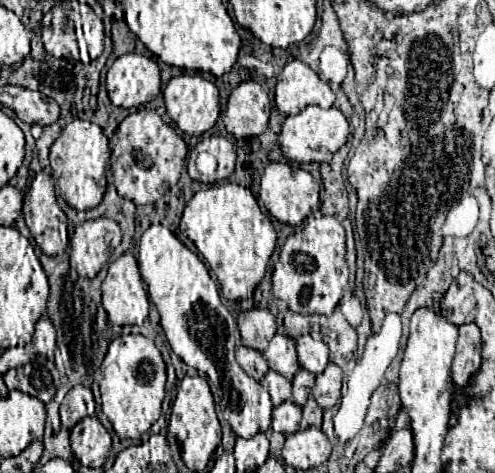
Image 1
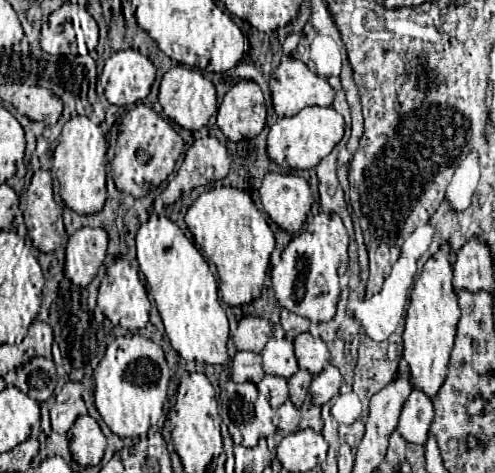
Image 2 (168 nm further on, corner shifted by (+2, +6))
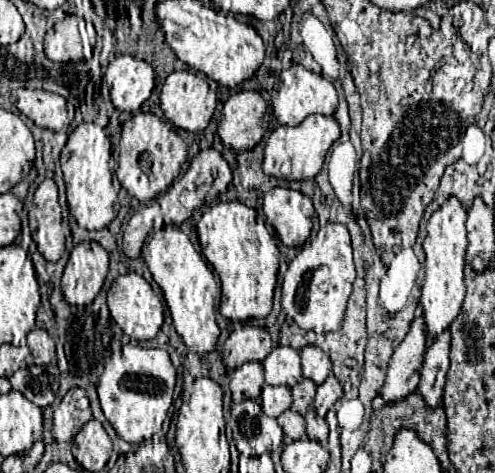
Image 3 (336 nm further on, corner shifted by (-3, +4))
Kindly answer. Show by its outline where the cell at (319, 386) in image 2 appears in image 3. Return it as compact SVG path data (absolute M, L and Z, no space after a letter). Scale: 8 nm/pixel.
M330 374L326 378L324 384L318 386L316 398L314 398L314 408L318 412L318 416L326 416L326 412L342 398L342 386L338 382L338 378L334 374Z

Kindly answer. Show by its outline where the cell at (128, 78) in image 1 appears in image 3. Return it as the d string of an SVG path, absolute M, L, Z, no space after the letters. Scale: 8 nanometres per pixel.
M128 54L118 56L108 64L103 82L110 88L110 98L112 98L112 104L116 110L136 112L150 98L150 94L154 90L154 68L136 56L128 56Z

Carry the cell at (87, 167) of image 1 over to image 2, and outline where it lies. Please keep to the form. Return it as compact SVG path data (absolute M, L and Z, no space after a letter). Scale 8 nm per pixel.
M87 116L71 118L59 136L59 144L53 154L53 170L61 184L61 198L67 208L77 214L95 214L107 200L105 190L105 168L107 168L107 140L97 124Z

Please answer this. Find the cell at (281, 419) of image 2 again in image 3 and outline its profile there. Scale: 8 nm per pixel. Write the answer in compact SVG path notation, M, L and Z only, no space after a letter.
M292 408L286 410L286 412L282 412L282 414L278 416L278 424L280 424L280 428L284 430L284 434L286 434L288 438L292 438L292 440L302 440L302 438L306 438L306 422L304 422L302 414L294 412Z

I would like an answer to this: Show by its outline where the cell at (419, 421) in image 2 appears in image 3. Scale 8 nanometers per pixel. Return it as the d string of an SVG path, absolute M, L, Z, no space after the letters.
M450 332L438 336L438 340L428 344L426 348L426 358L420 370L420 384L416 392L424 398L430 410L442 406L442 388L448 372L448 352L450 352Z

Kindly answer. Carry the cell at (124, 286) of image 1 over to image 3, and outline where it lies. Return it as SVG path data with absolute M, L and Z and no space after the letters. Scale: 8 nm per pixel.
M136 272L122 274L112 282L108 290L108 308L114 322L124 330L124 334L136 340L152 340L164 322L164 308L160 298L154 294L152 286Z

